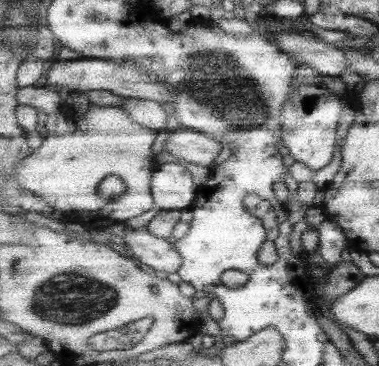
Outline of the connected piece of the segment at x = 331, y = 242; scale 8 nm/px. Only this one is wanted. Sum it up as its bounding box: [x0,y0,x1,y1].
[317,219,351,271]

